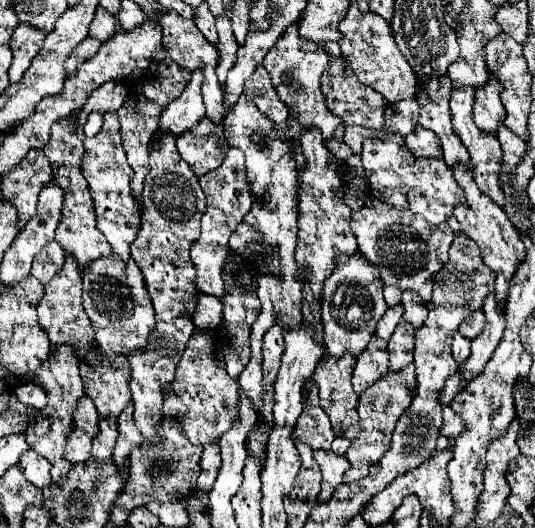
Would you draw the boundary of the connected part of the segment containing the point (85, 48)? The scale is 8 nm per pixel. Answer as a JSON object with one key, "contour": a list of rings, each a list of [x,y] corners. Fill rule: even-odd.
{"contour":[[[87,37],[85,41],[81,41],[73,51],[71,51],[71,55],[67,57],[67,61],[65,61],[65,71],[67,73],[73,73],[85,59],[89,59],[97,49],[101,47],[101,43],[97,41],[97,39],[93,39],[93,37]]]}

